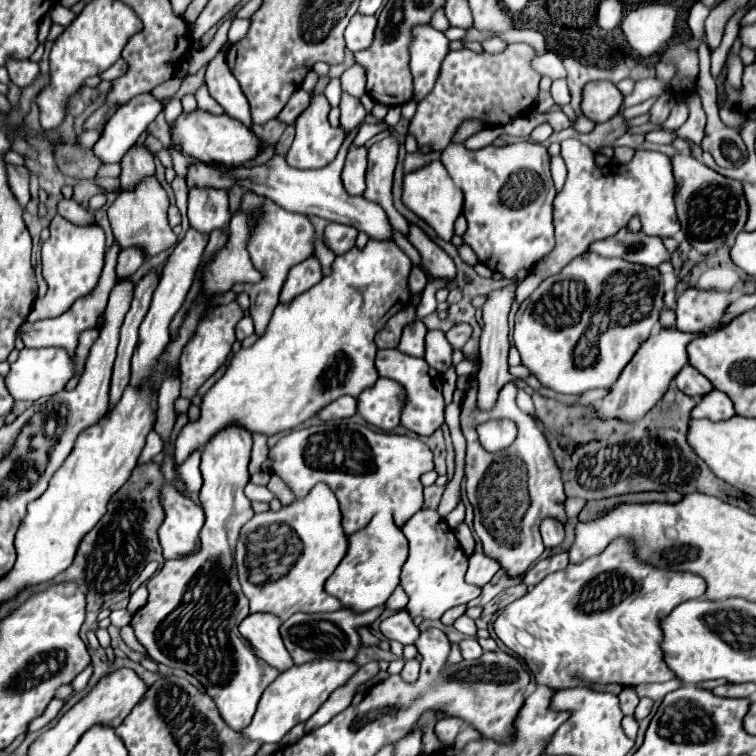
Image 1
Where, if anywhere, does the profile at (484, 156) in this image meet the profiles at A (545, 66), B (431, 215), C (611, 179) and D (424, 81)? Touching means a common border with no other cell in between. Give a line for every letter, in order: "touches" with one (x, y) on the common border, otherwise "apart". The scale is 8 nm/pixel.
A: apart
B: touches (453, 183)
C: touches (554, 234)
D: apart

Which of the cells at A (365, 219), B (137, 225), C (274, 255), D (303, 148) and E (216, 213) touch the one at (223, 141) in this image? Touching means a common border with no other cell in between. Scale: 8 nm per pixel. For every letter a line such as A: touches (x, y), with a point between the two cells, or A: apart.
A: touches (191, 155)
B: apart
C: apart
D: apart
E: apart

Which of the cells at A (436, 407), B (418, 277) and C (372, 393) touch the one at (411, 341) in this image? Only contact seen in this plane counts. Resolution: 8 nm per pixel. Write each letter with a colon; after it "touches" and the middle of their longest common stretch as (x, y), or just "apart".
A: touches (408, 354)
B: apart
C: apart

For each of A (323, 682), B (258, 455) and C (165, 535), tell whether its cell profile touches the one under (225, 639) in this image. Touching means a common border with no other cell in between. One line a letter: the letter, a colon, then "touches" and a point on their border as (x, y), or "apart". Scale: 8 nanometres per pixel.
A: touches (257, 703)
B: touches (250, 456)
C: touches (198, 536)

